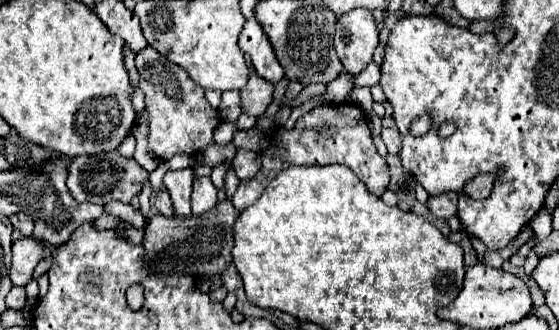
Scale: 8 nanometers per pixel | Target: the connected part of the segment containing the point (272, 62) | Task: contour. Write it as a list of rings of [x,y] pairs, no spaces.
[[[249,18],[245,22],[243,32],[239,36],[239,46],[251,58],[253,68],[261,78],[265,78],[273,84],[281,82],[283,68],[275,58],[273,46],[271,46],[269,38],[265,36],[265,30],[261,28],[261,24],[255,18]]]

